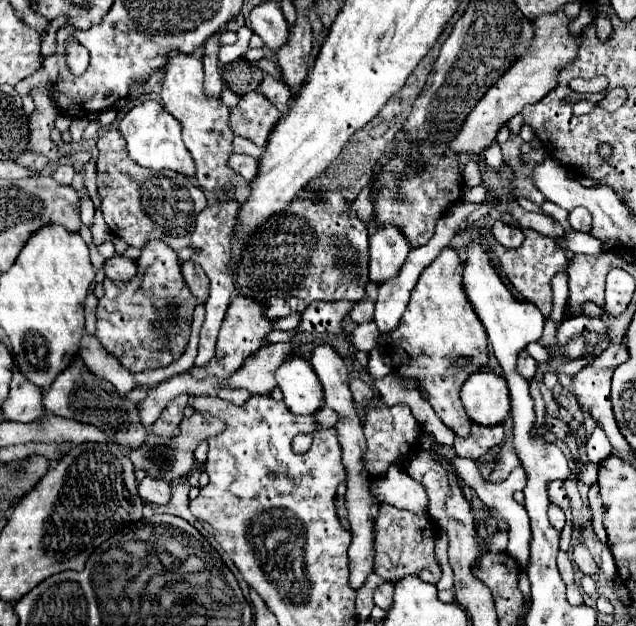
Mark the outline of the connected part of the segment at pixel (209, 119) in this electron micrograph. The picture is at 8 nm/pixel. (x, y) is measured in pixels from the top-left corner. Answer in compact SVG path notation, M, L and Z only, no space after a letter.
M170 50L164 62L164 82L162 82L162 106L182 124L182 138L186 148L190 150L196 164L196 182L204 190L222 190L226 182L234 184L234 192L238 202L248 198L250 186L244 178L238 178L228 166L226 160L232 154L232 138L234 134L228 128L230 108L222 104L222 100L208 100L202 90L204 70L202 60L194 54L182 54L180 50Z

